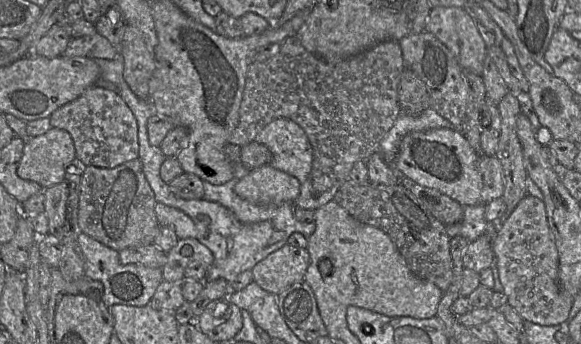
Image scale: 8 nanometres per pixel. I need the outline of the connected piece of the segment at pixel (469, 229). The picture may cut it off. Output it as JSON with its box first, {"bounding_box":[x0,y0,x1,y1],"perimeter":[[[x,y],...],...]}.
{"bounding_box":[445,204,509,242],"perimeter":[[[485,204],[463,206],[463,218],[459,222],[445,226],[450,238],[461,236],[472,242],[482,235],[496,236],[499,228],[509,215],[505,213],[495,220],[488,222],[485,219]]]}

